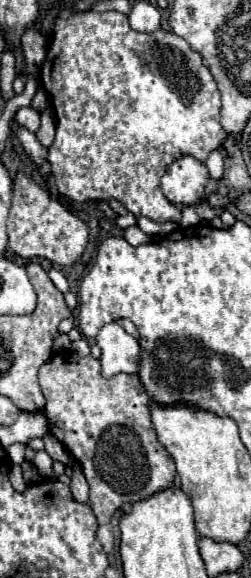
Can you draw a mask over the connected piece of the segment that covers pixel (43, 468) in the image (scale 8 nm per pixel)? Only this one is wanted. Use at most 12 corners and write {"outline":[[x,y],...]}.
{"outline":[[46,451],[36,453],[36,465],[40,477],[56,479],[52,471],[52,459]]}

